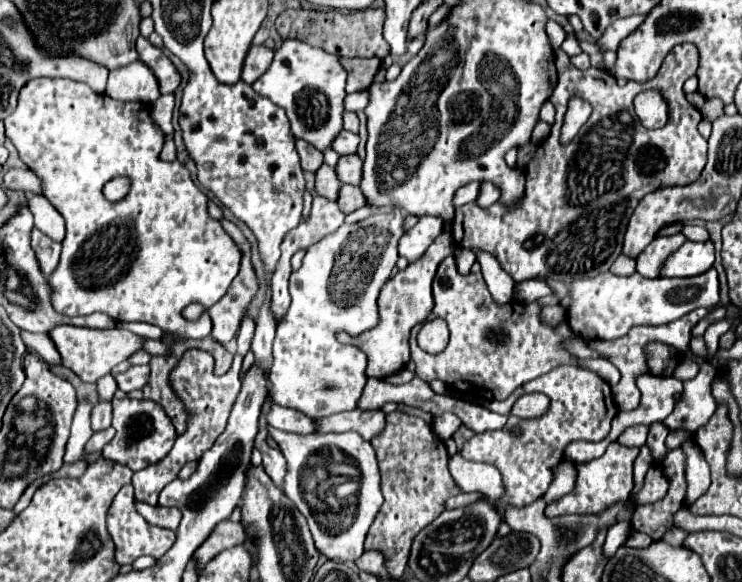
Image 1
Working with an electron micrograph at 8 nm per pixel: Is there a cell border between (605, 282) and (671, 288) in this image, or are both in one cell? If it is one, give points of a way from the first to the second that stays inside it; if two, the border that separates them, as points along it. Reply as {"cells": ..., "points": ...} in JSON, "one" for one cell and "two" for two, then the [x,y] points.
{"cells":"one","points":[[637,288]]}

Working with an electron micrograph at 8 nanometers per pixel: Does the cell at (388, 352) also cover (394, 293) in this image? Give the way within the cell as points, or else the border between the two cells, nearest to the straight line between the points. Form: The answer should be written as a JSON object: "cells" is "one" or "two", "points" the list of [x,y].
{"cells":"one","points":[[389,323]]}

